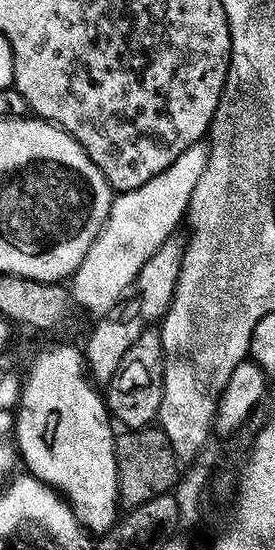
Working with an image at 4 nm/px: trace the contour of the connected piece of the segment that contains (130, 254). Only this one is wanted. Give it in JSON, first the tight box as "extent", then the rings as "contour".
{"extent":[69,141,210,320],"contour":[[[204,141],[195,142],[189,148],[177,156],[173,162],[161,173],[146,181],[139,188],[120,191],[111,202],[109,216],[103,225],[101,232],[94,238],[89,252],[85,254],[84,260],[75,270],[69,282],[69,293],[72,303],[79,309],[85,310],[92,319],[98,320],[108,314],[115,306],[123,300],[125,293],[134,285],[135,278],[139,275],[141,268],[148,262],[149,257],[157,252],[157,248],[172,237],[179,222],[182,223],[186,215],[188,202],[191,199],[193,188],[201,178],[208,162],[210,147]]]}

